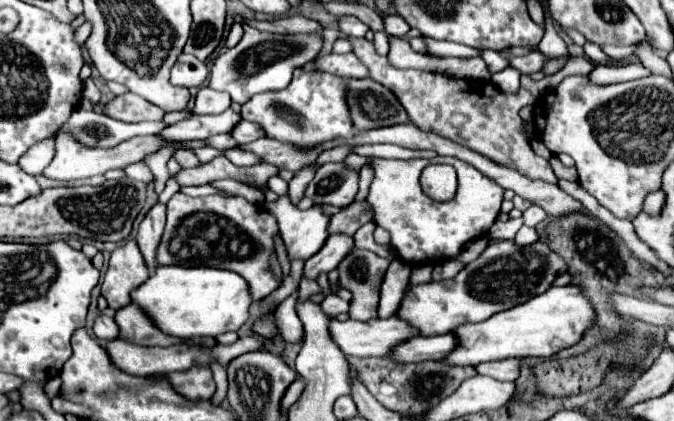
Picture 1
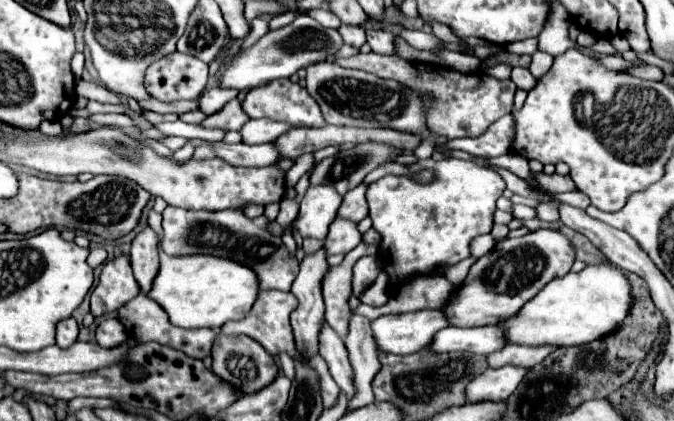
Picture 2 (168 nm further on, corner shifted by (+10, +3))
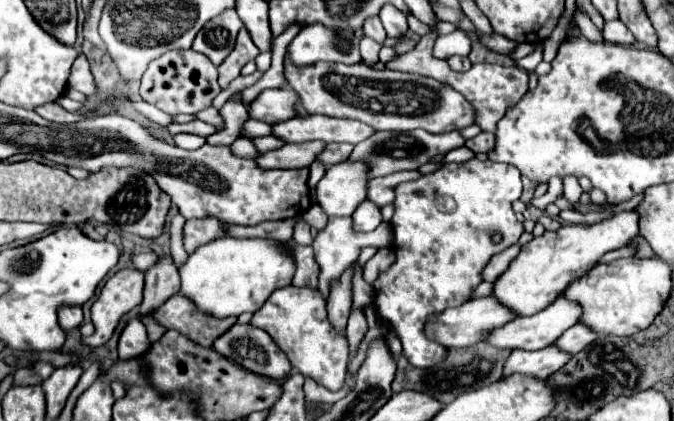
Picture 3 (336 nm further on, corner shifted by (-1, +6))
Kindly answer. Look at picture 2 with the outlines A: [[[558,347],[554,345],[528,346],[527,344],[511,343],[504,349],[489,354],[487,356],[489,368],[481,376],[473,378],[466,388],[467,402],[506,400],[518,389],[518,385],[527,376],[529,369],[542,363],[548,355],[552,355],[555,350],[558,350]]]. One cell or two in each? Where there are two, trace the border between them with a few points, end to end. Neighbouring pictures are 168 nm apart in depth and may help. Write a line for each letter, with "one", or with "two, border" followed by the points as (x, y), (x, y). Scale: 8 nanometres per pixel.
A: two, border (489, 368), (512, 364), (525, 366), (528, 369)

